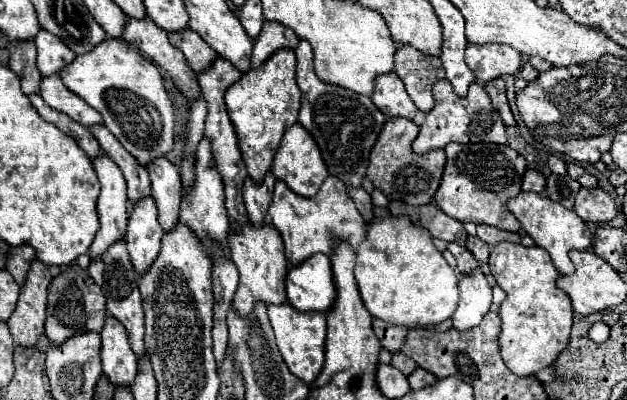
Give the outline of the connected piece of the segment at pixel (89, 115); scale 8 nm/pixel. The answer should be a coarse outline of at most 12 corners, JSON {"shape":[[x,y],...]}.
{"shape":[[59,75],[43,79],[49,107],[85,127],[103,125],[101,115],[67,91]]}

